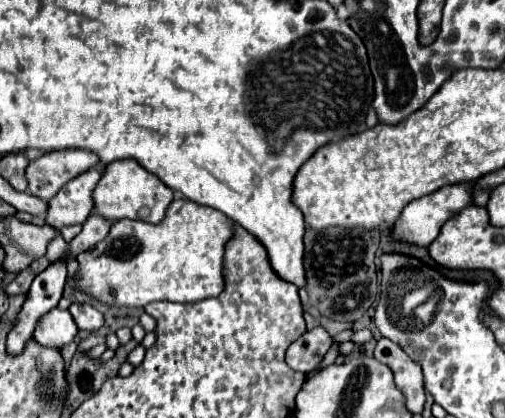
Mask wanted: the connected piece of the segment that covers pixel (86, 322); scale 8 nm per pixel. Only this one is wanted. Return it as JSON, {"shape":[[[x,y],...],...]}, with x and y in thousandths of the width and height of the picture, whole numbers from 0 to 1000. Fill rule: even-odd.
{"shape":[[[141,727],[137,746],[156,789],[184,794],[184,789],[200,785],[200,775],[204,775],[204,756],[180,727]]]}

